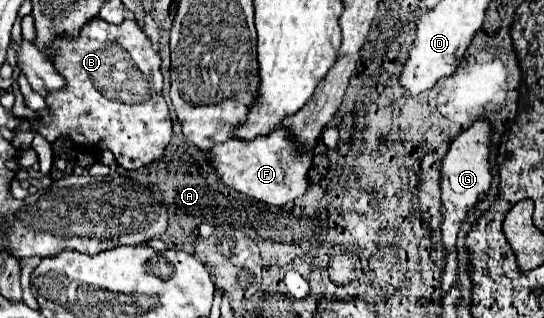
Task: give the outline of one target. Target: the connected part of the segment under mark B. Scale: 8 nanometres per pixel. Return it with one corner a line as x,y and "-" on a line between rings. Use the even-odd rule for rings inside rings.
93,18
81,30
79,40
57,40
55,48
57,54
51,56
51,62
67,80
67,86
57,92
51,92
45,98
49,112
39,112
41,122
33,122
33,128
49,142
53,142
59,136
69,136
81,146
111,150
115,154
115,162
127,170
135,170
151,164
153,160
159,160
163,156
165,146
171,140
171,118
161,94
161,56
153,50
149,38
143,34
137,22
123,20
119,26
115,26
103,22
101,18

